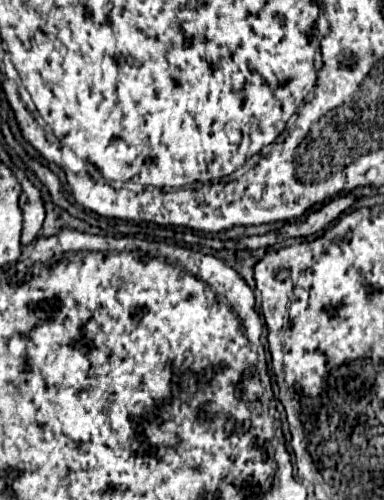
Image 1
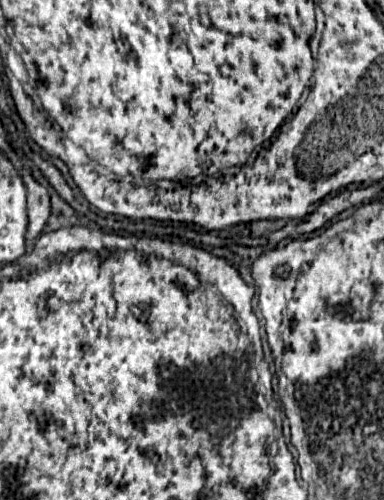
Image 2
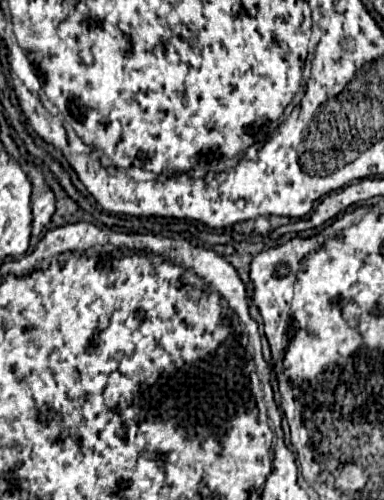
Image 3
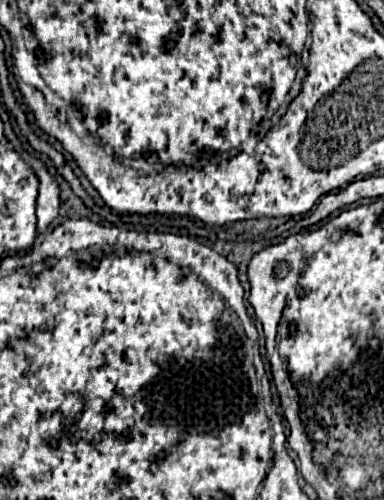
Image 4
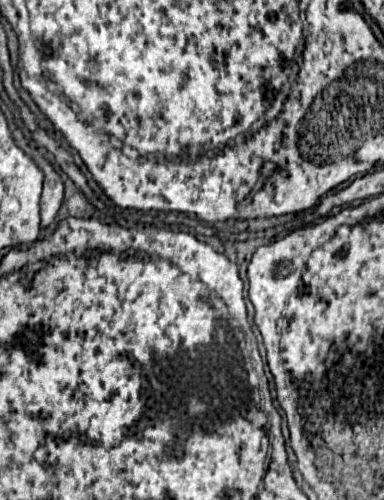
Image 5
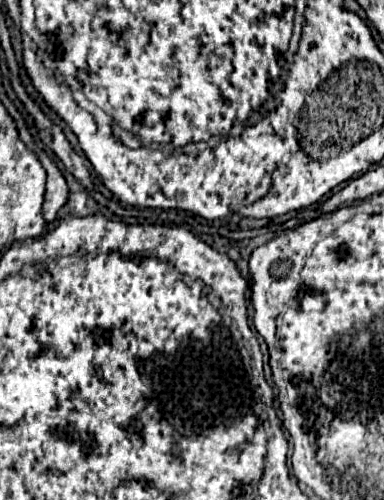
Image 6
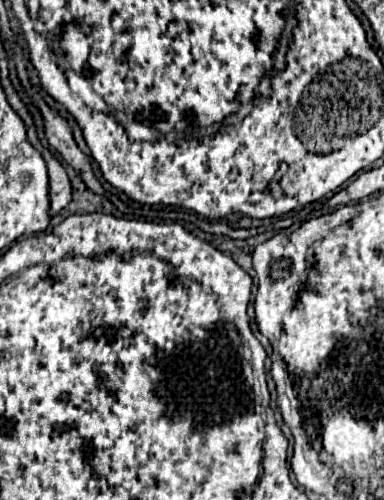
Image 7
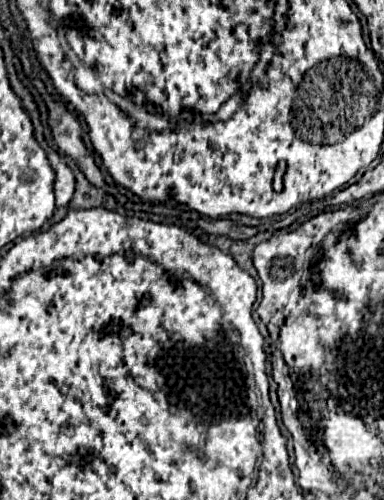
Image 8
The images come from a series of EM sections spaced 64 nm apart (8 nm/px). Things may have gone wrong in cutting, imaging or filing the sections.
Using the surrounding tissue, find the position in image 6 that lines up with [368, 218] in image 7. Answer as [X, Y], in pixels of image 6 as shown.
[368, 218]

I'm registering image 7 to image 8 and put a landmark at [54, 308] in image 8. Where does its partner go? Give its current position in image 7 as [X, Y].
[54, 308]

